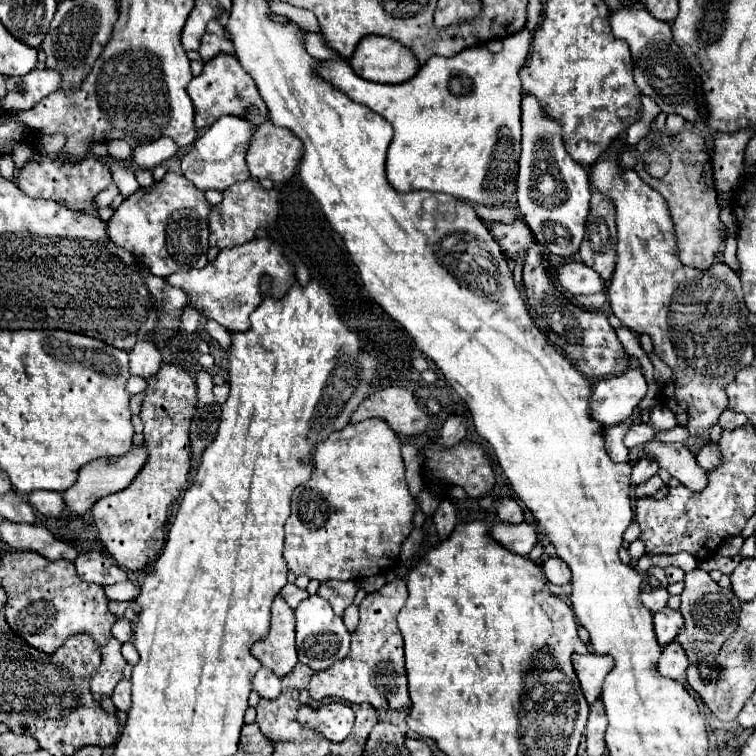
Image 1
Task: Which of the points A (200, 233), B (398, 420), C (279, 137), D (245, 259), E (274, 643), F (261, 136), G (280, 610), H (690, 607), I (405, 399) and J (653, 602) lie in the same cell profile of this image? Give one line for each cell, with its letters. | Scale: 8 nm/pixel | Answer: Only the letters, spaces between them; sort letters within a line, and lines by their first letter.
A
B I
C F
D
E G
H
J

